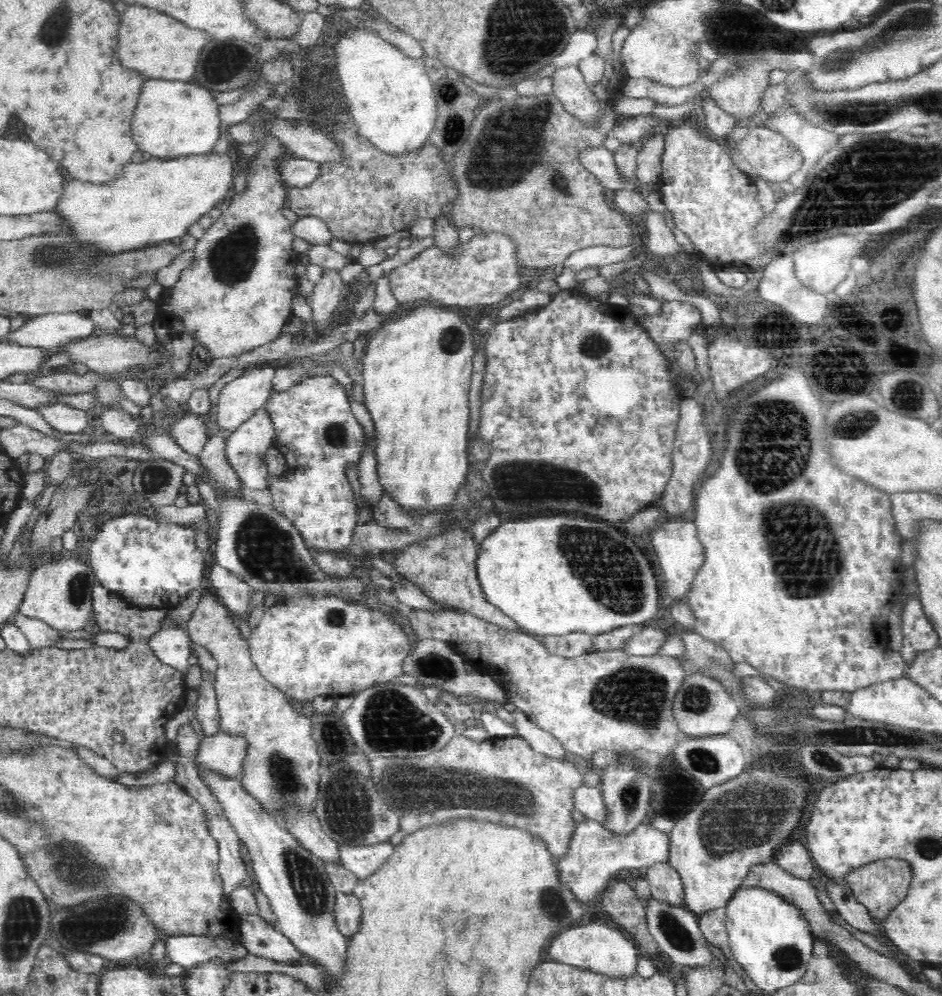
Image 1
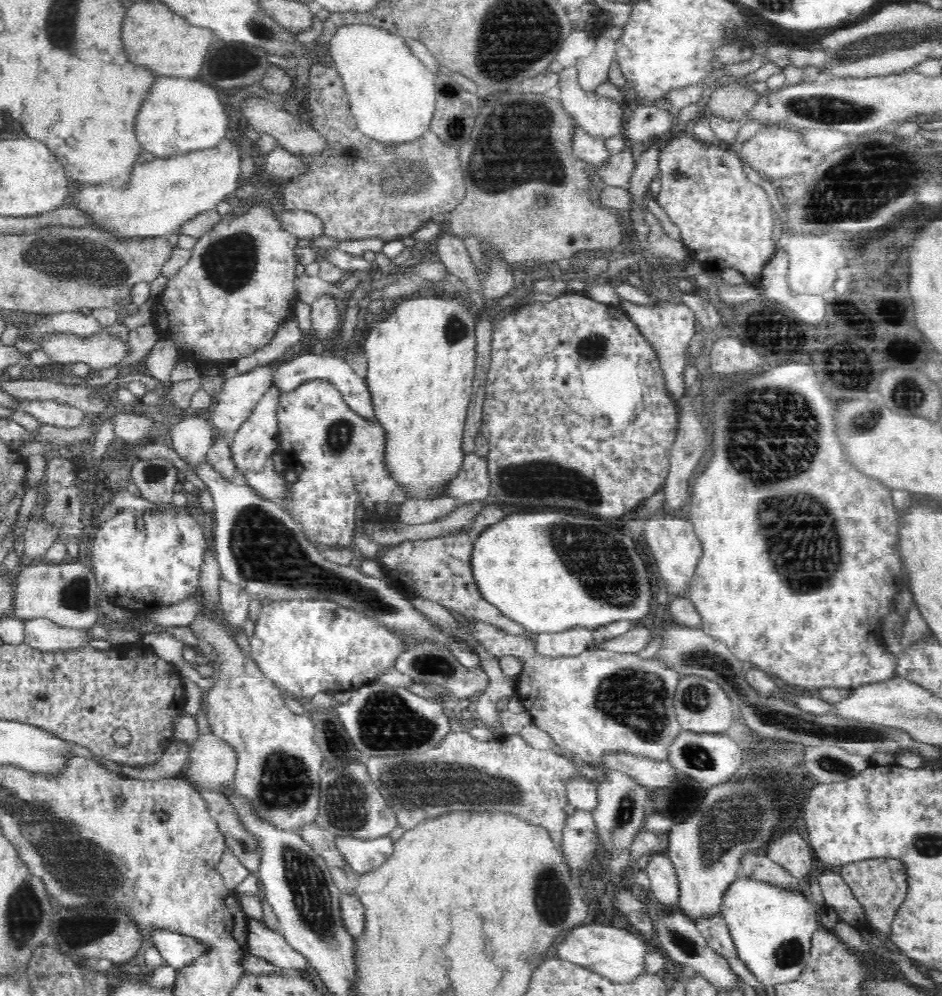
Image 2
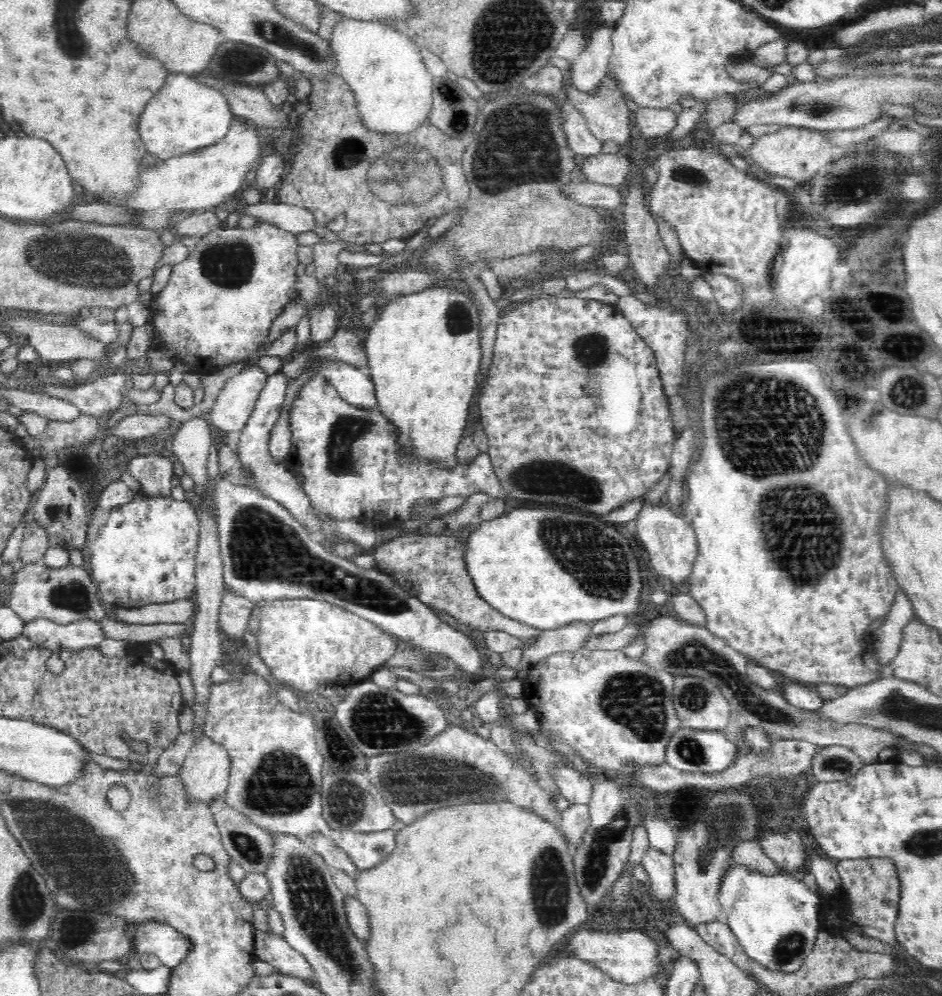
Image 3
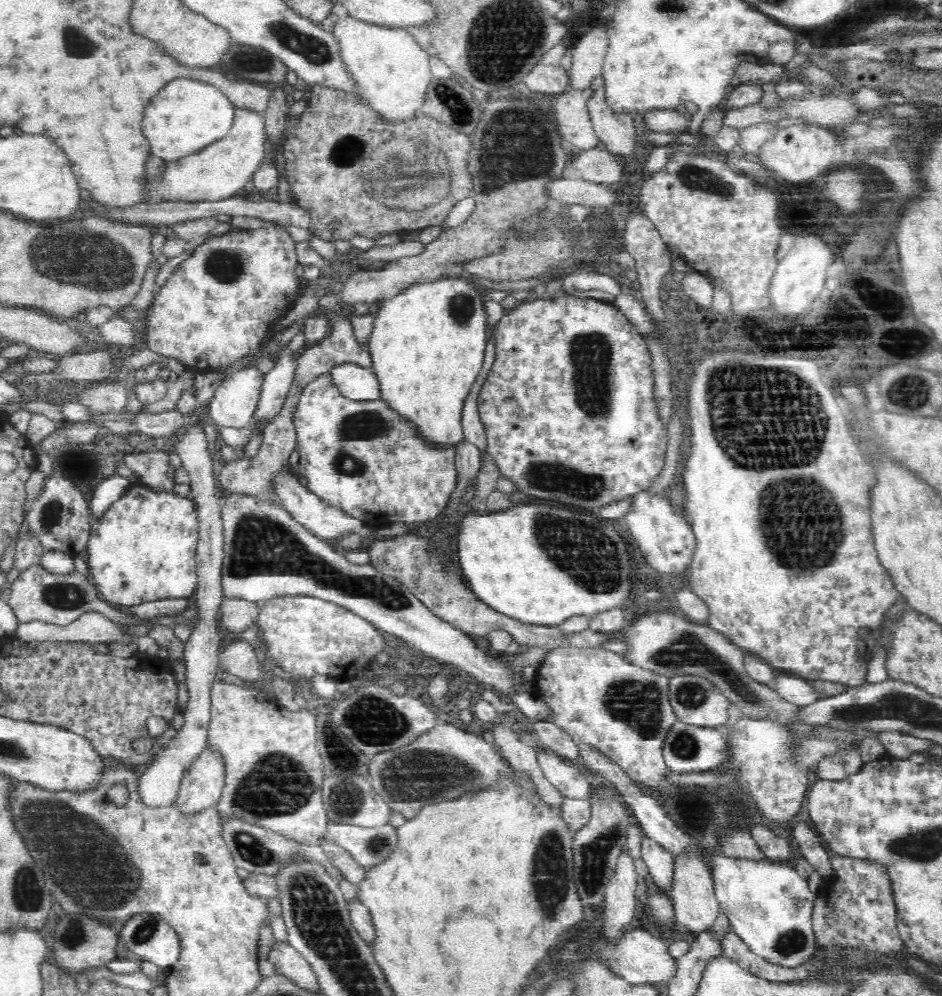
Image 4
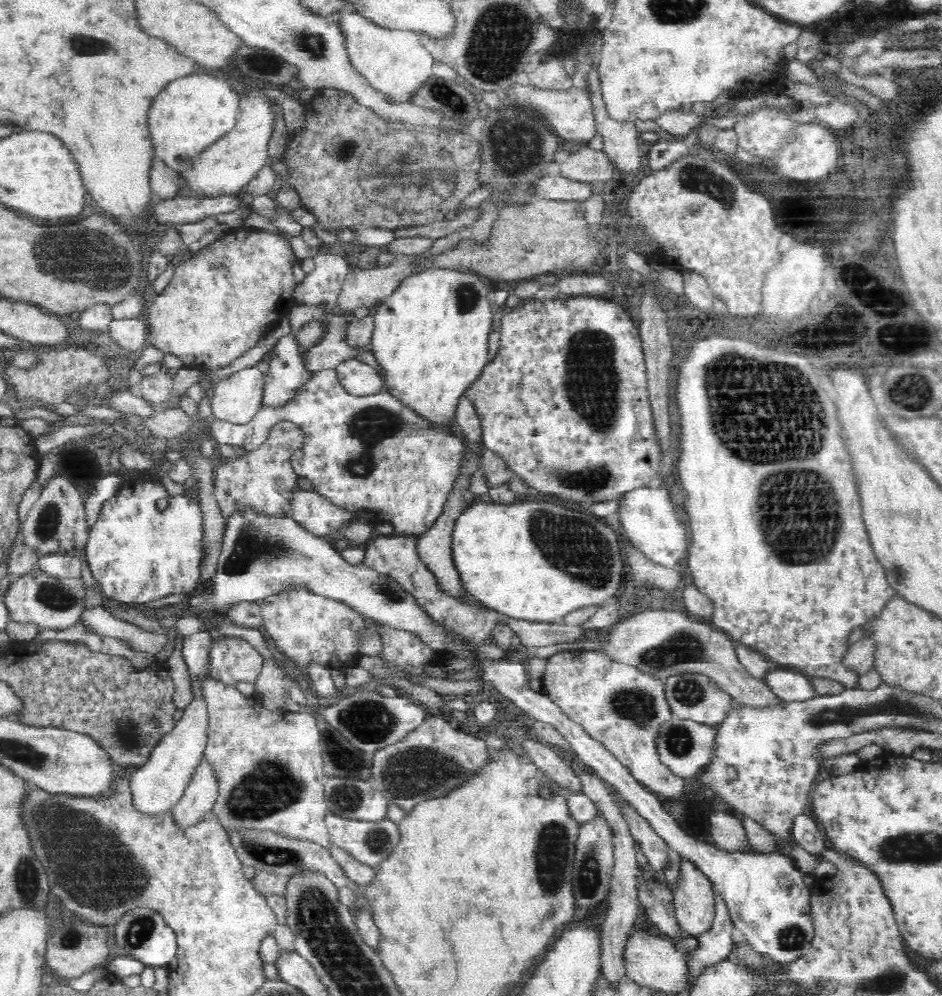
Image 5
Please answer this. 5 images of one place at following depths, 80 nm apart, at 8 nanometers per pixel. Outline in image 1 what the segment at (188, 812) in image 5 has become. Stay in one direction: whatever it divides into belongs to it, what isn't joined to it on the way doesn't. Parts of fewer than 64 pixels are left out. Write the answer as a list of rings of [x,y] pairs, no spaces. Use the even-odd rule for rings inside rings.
[[[226,732],[205,738],[197,752],[197,762],[217,770],[224,776],[244,780],[244,761],[249,755],[250,743],[245,732]]]

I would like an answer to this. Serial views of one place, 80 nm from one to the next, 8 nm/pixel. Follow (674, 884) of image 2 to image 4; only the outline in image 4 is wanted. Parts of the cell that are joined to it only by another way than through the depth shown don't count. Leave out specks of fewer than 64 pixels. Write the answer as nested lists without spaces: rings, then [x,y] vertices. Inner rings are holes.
[[[645,836],[642,842],[642,859],[648,867],[650,891],[669,895],[673,889],[675,856]]]

